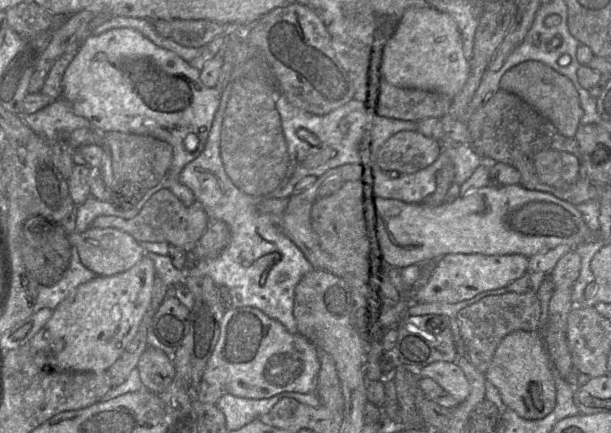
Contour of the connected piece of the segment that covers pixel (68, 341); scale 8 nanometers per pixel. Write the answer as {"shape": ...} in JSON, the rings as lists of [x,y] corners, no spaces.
{"shape":[[[147,256],[120,274],[96,276],[60,302],[51,318],[27,344],[47,354],[49,364],[56,370],[107,371],[135,337],[151,304],[155,277],[154,263]]]}

